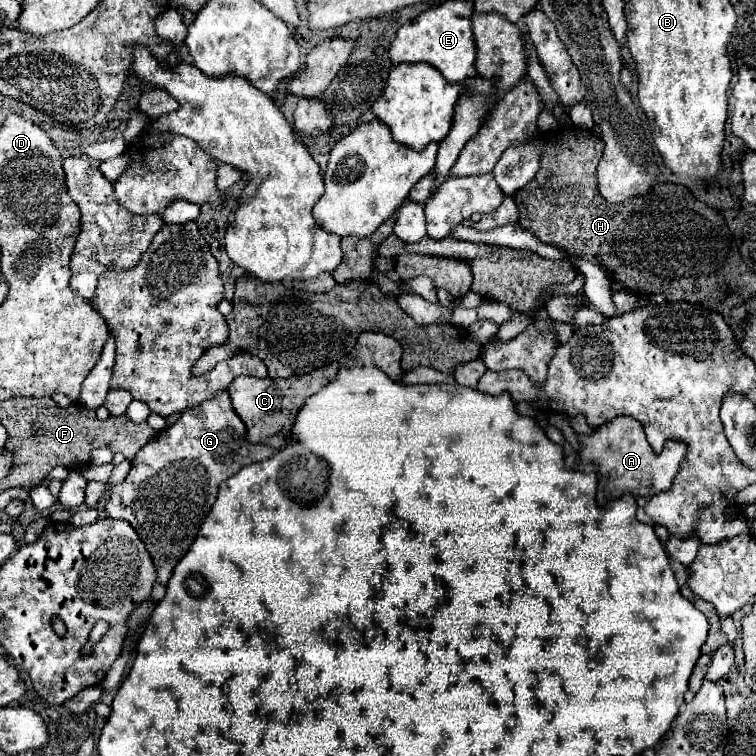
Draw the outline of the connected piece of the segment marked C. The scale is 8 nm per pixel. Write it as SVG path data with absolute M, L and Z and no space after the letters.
M336 362L322 366L314 370L312 374L302 376L290 376L290 378L252 378L252 376L238 376L228 392L232 398L232 406L236 414L242 418L248 430L248 440L252 444L266 444L274 450L282 448L284 436L288 436L290 426L296 418L296 412L302 408L302 404L316 394L320 388L324 388L334 376L336 376Z

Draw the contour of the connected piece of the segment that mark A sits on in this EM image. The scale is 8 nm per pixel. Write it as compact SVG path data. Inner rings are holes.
M618 416L610 424L600 426L590 436L580 436L580 462L596 462L600 466L600 484L598 484L598 504L604 506L606 502L620 498L624 492L630 492L632 496L644 496L650 498L654 494L670 490L670 484L674 482L674 476L680 472L682 460L686 460L688 446L680 440L666 440L662 452L654 452L654 448L648 444L644 428L638 420L630 416ZM604 488L604 498L602 498Z

